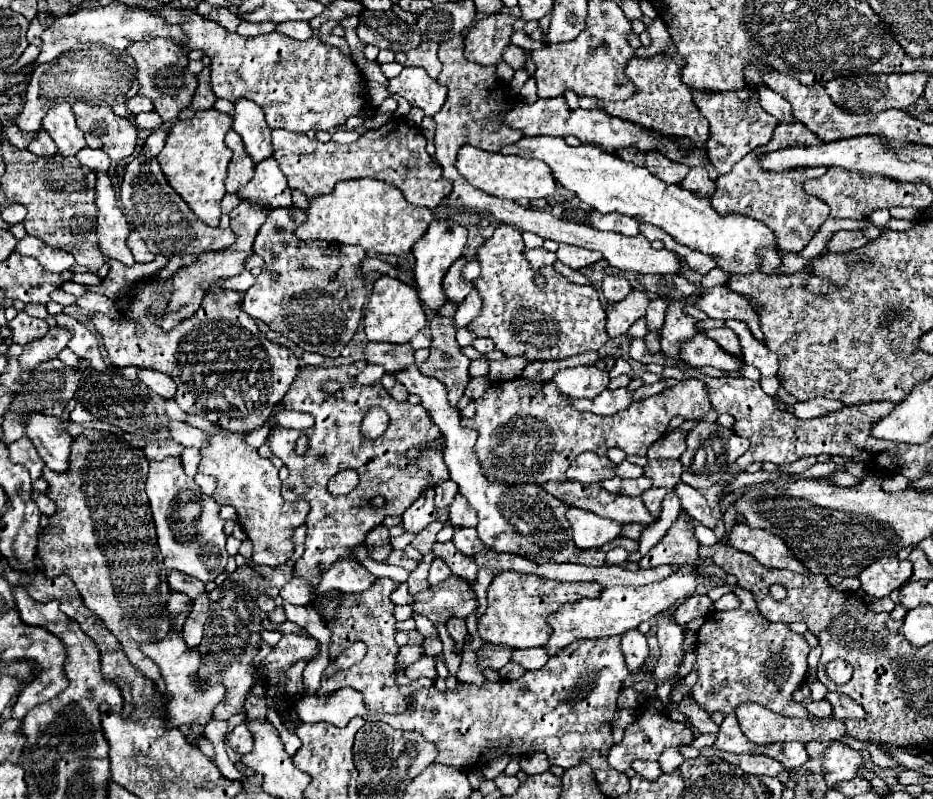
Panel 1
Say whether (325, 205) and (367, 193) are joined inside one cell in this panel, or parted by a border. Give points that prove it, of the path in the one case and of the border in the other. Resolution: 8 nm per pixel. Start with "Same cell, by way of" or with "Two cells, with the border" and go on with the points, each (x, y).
Same cell, by way of (346, 201)

